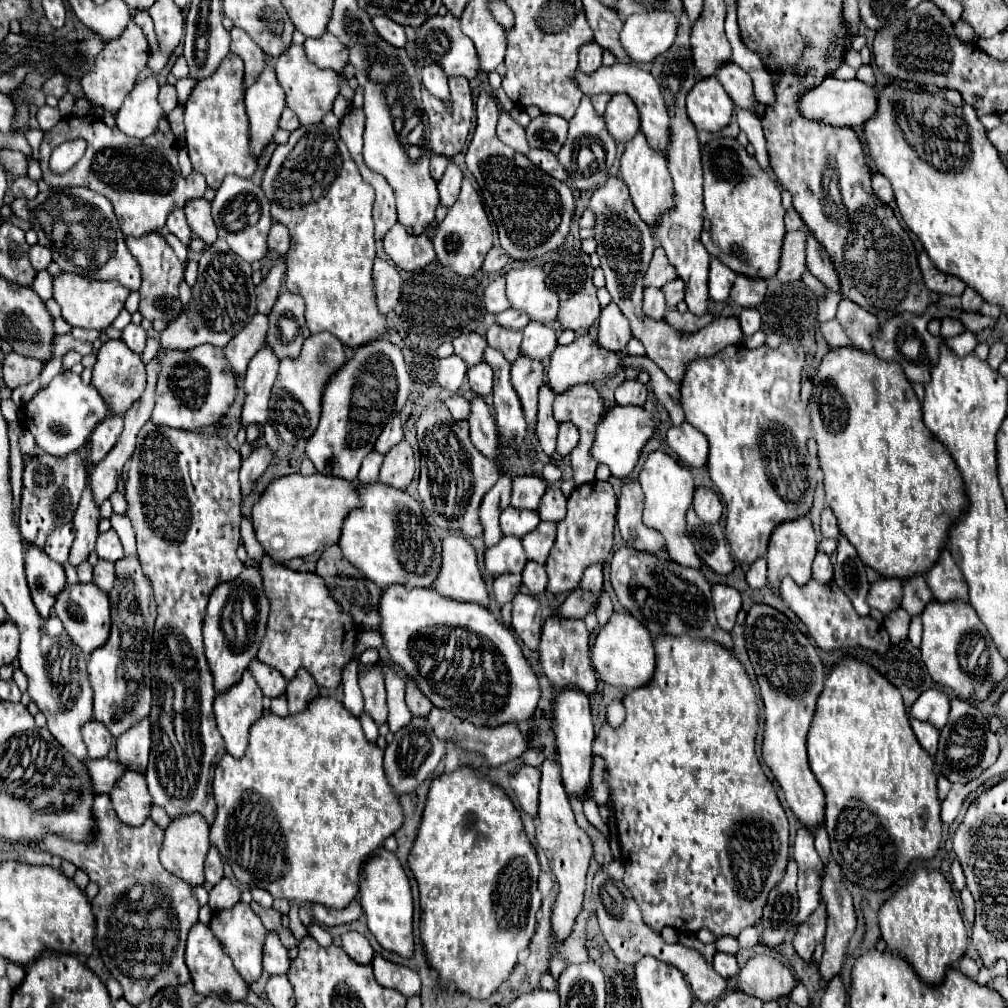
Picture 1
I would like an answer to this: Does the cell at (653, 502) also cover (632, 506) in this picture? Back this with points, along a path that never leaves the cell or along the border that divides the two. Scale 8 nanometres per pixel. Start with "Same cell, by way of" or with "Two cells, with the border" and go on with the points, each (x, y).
Two cells, with the border (638, 479), (644, 497), (642, 522), (652, 530), (657, 530), (663, 536), (664, 543), (662, 548), (667, 557)

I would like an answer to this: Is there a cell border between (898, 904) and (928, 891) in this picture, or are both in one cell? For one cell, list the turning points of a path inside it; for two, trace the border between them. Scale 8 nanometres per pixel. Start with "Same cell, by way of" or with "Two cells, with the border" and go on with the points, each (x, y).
Same cell, by way of (910, 912)

